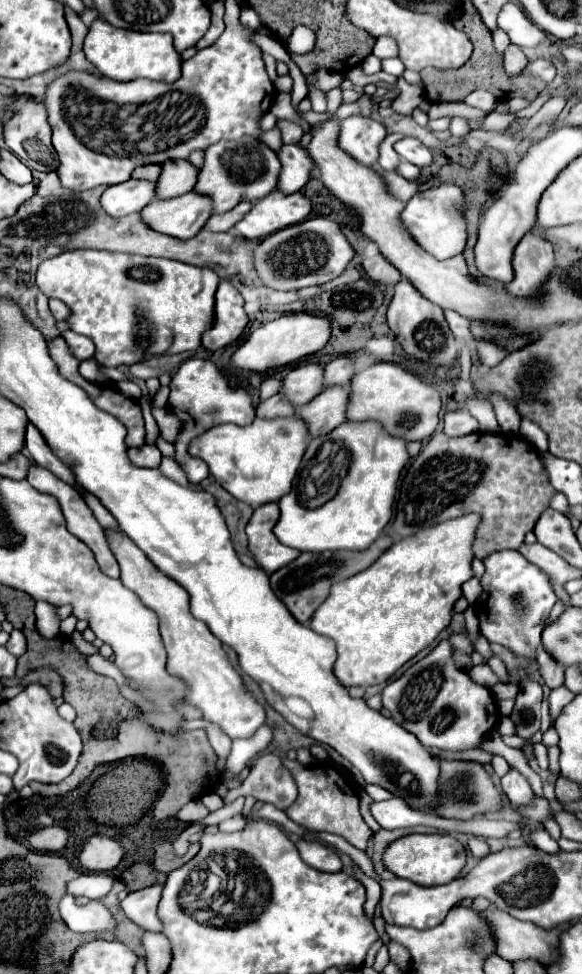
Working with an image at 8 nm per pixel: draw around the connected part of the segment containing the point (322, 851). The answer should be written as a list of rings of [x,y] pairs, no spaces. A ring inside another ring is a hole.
[[[300,840],[300,842],[296,842],[296,848],[298,848],[302,860],[320,872],[340,872],[342,870],[342,860],[338,858],[338,854],[332,848],[320,844],[316,840],[314,842]]]

